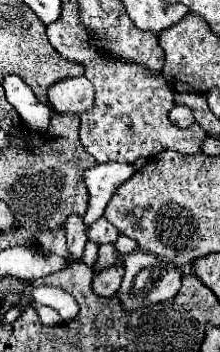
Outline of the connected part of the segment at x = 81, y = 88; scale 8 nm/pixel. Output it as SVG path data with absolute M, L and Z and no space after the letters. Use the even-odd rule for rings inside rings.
M85 76L57 80L47 90L47 102L57 112L87 112L93 104L93 86Z

